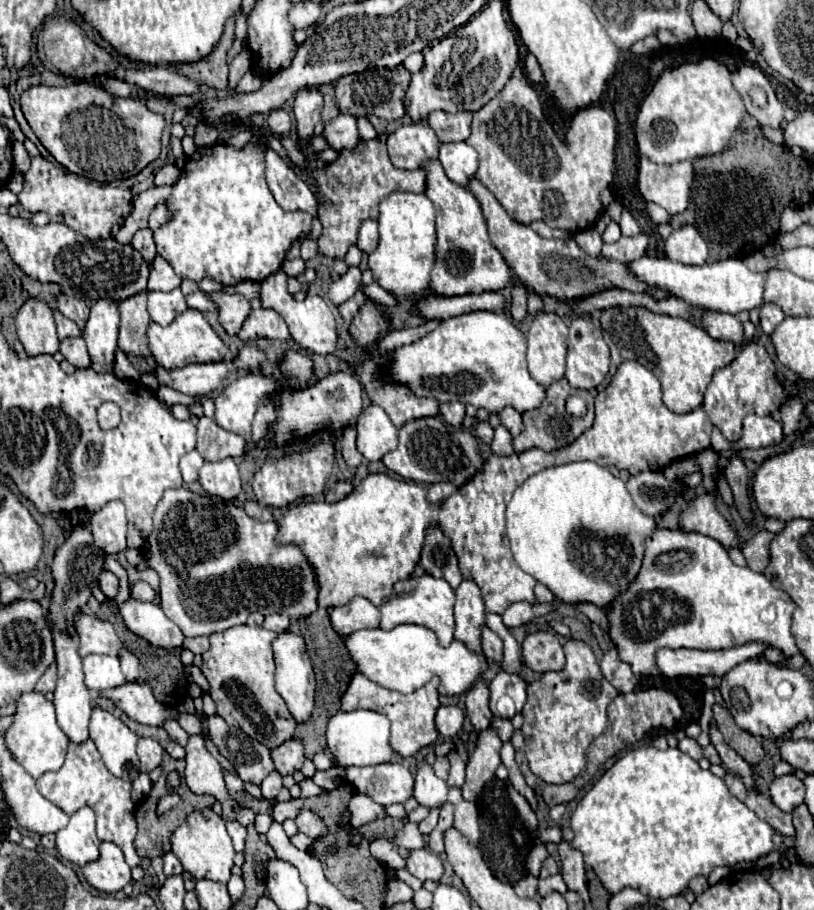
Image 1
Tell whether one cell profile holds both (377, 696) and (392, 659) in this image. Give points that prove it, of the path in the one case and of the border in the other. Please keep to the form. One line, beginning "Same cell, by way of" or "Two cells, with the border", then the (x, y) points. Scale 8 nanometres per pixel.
Two cells, with the border (357, 671), (360, 674), (364, 674), (368, 680), (376, 682), (378, 686), (382, 686), (382, 688), (404, 694), (415, 692), (433, 678)

